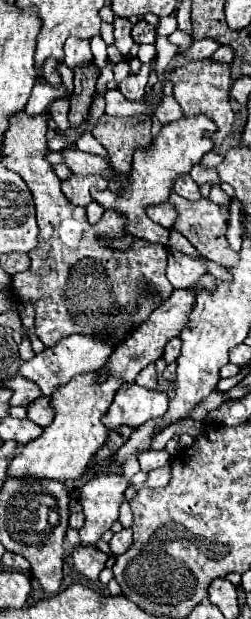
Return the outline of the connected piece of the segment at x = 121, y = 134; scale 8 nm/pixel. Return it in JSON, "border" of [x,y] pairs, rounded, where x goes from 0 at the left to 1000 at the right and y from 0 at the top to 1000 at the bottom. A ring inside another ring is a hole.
{"border":[[[410,184],[386,204],[363,210],[378,226],[434,246],[450,271],[474,281],[522,278],[530,246],[602,233],[602,191],[458,191]]]}

